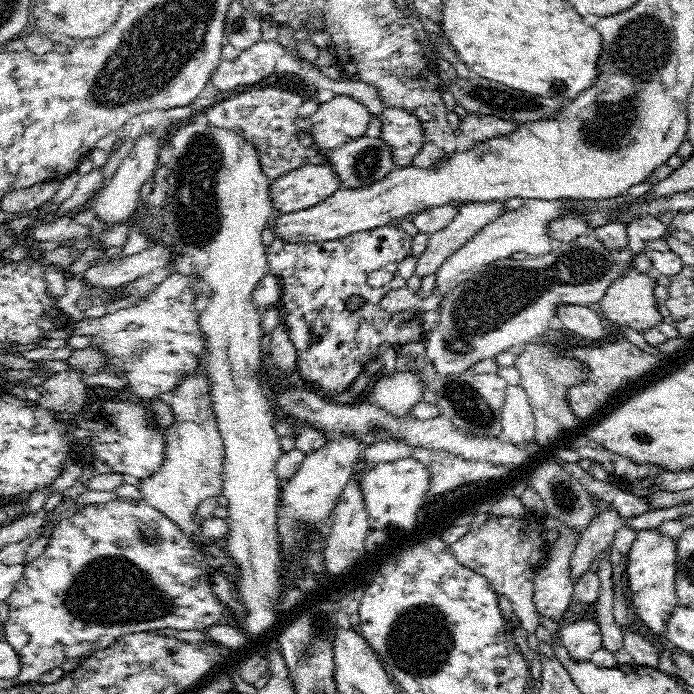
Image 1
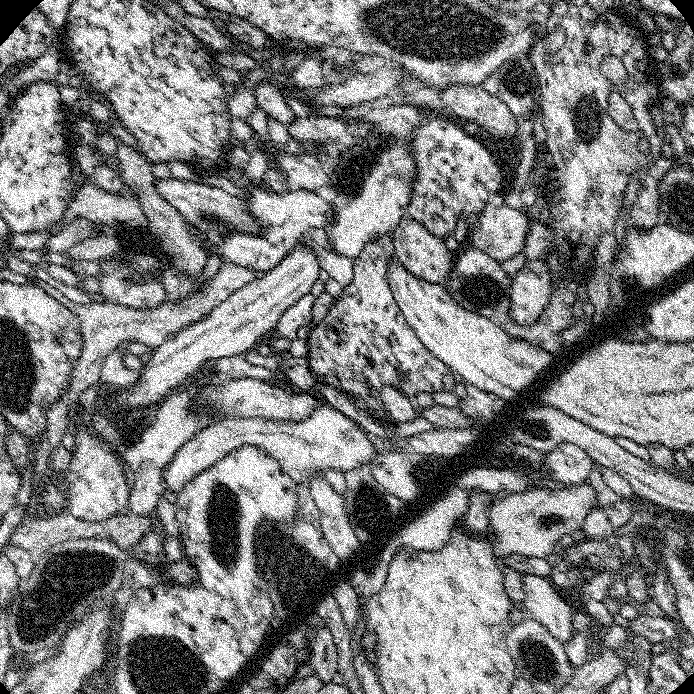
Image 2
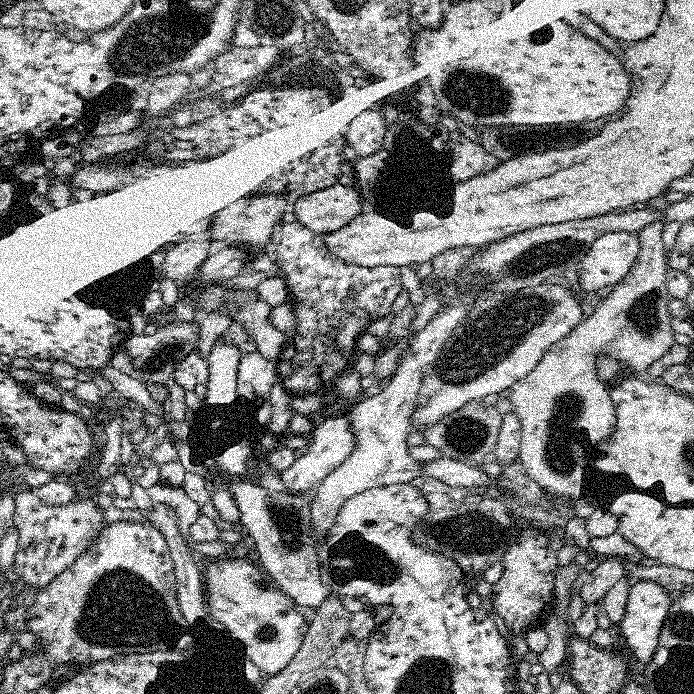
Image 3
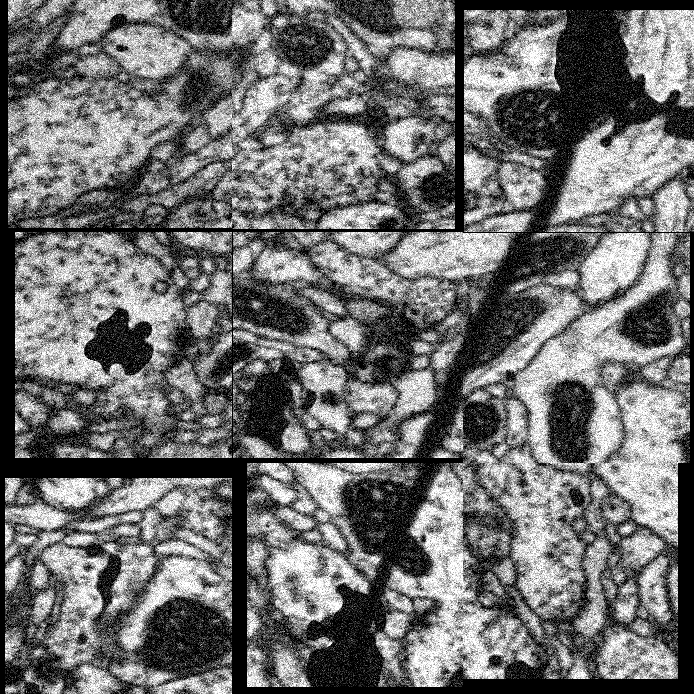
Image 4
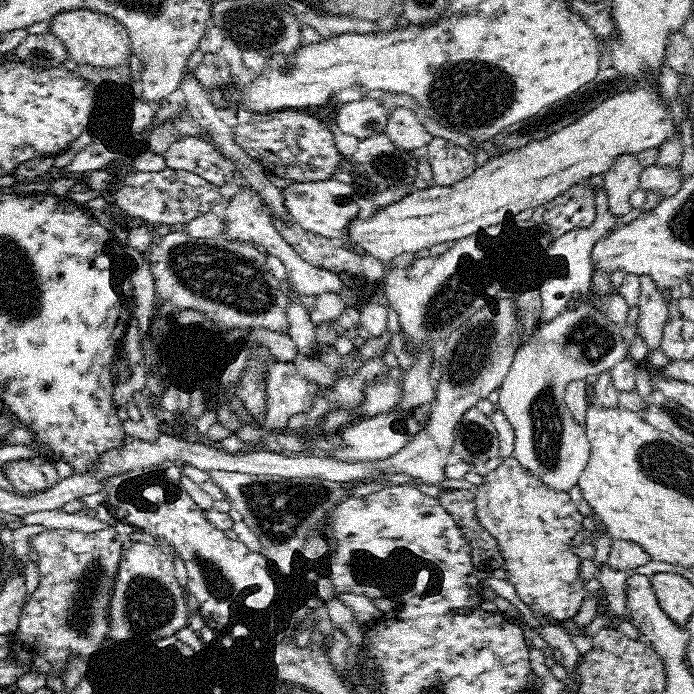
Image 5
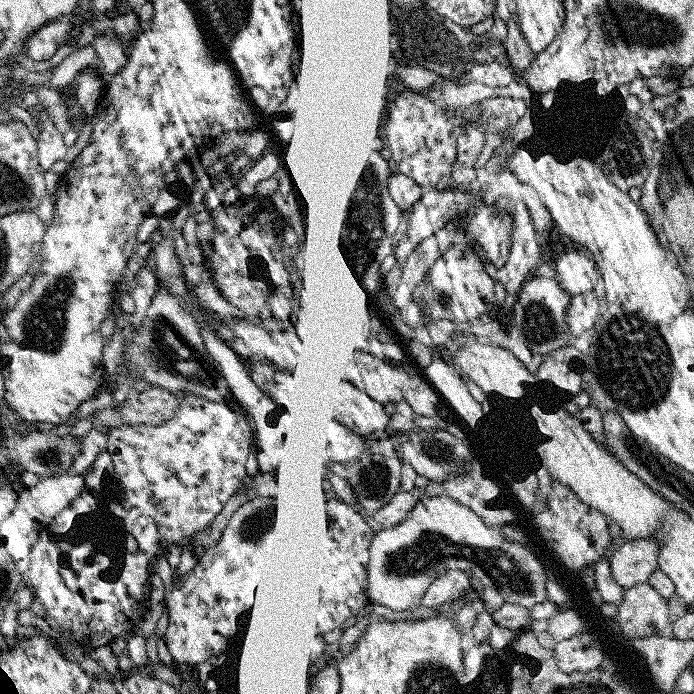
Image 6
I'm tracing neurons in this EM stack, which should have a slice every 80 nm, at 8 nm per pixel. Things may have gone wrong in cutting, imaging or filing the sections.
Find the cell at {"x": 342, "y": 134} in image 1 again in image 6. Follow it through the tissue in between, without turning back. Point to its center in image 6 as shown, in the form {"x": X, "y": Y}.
{"x": 578, "y": 276}

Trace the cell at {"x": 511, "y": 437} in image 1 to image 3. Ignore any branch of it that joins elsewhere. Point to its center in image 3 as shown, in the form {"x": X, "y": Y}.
{"x": 508, "y": 448}

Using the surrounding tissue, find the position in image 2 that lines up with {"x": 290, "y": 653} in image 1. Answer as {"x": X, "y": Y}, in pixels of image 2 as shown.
{"x": 53, "y": 561}

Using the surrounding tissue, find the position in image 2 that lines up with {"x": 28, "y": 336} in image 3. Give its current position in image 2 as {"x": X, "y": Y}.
{"x": 118, "y": 93}

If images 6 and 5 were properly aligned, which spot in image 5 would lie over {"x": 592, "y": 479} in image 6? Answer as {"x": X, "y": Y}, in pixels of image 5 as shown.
{"x": 542, "y": 172}

